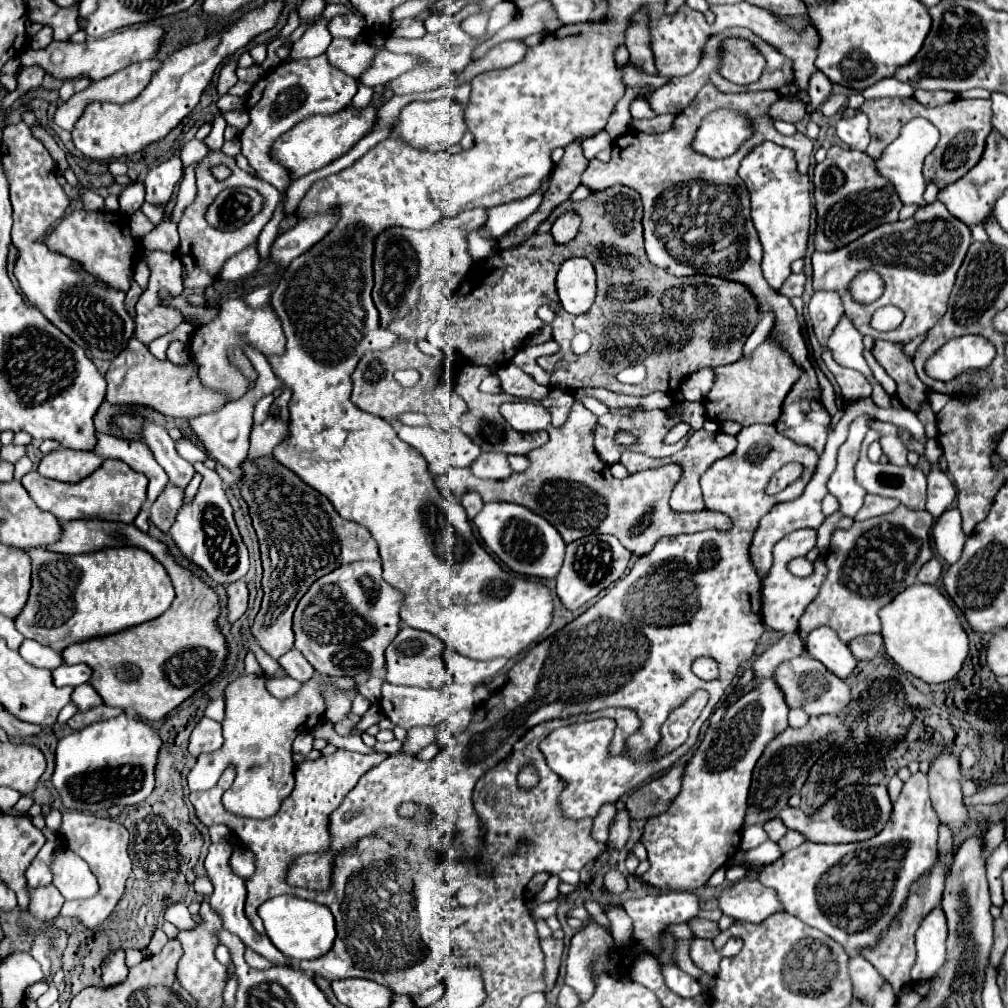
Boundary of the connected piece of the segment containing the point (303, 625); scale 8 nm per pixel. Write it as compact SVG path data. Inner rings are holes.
M352 562L348 566L340 566L334 572L322 576L308 588L300 604L294 612L294 634L296 634L296 650L304 654L304 658L314 666L320 674L330 676L358 676L364 670L374 670L384 666L384 650L394 640L400 628L400 606L402 594L396 592L388 582L382 580L382 564L380 562Z

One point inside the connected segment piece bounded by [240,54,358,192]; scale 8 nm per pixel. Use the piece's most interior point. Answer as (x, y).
(293, 91)

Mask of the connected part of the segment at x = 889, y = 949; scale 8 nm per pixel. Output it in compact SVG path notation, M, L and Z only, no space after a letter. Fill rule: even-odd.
M942 862L936 864L936 868L922 876L918 884L912 886L912 892L908 896L906 906L902 908L902 912L896 918L896 924L892 924L892 928L882 936L882 940L878 942L878 948L866 950L866 958L868 962L872 962L872 966L890 982L890 986L894 988L896 994L904 994L912 990L912 978L910 978L910 970L912 964L916 962L916 948L914 948L914 934L920 926L920 922L930 914L930 910L934 910L936 906L940 906L940 896L944 892L944 866Z

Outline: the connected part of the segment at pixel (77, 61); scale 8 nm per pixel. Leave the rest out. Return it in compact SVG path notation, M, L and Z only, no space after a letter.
M140 26L140 28L128 28L122 32L114 32L108 38L98 38L98 40L86 40L82 44L70 44L70 42L52 42L44 50L26 50L20 60L22 66L32 66L38 64L46 72L54 74L56 78L70 80L70 78L80 78L88 76L92 80L102 80L112 76L114 72L142 60L152 60L158 54L158 48L162 44L162 38L166 36L166 30L160 26Z

